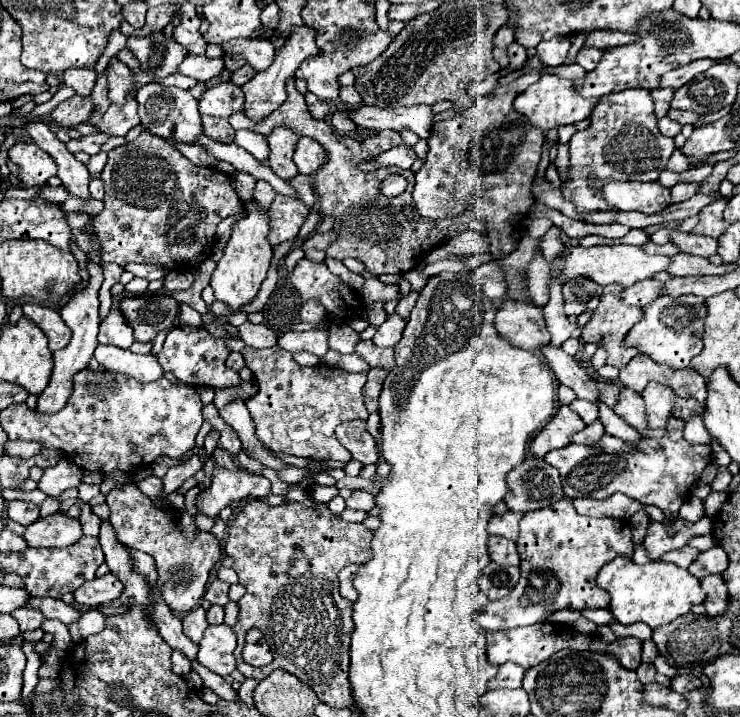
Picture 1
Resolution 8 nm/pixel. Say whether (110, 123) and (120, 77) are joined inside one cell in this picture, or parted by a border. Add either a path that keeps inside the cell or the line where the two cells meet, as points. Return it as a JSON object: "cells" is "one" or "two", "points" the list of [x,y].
{"cells":"two","points":[[110,103],[115,103],[118,105],[124,104],[124,101],[126,101],[127,99],[128,93],[132,93]]}

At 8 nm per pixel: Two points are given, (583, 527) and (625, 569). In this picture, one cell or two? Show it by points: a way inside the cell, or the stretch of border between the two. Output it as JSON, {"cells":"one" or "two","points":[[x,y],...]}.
{"cells":"two","points":[[608,608],[608,592],[598,587],[596,577],[599,575],[601,568],[611,562],[611,560],[618,557],[631,559]]}

